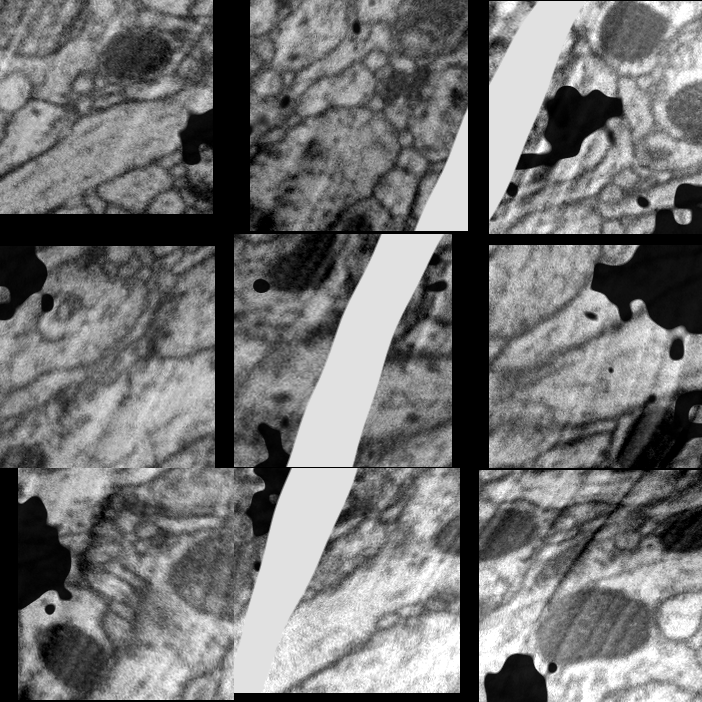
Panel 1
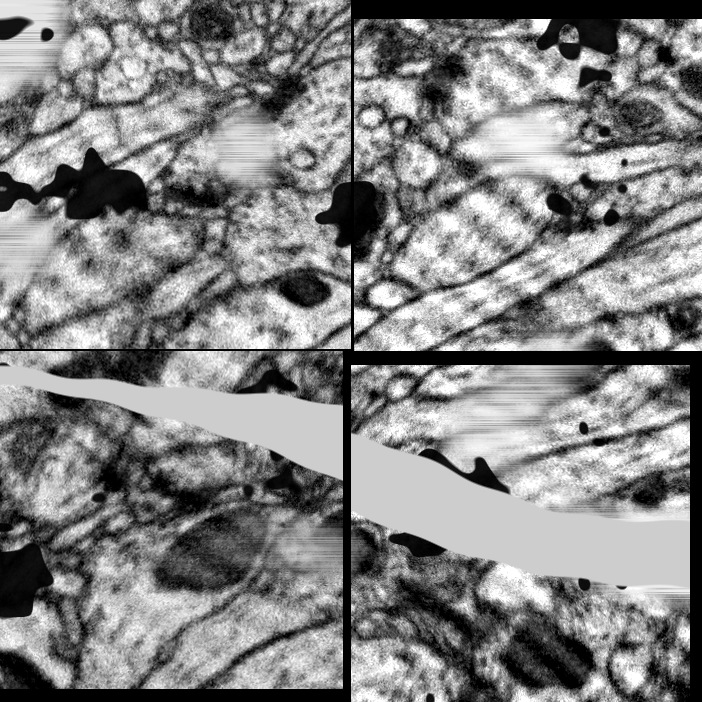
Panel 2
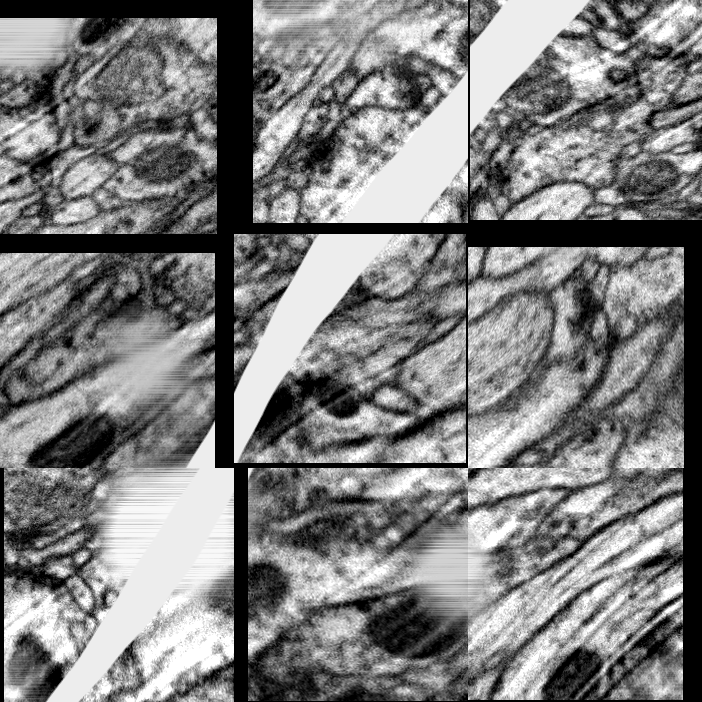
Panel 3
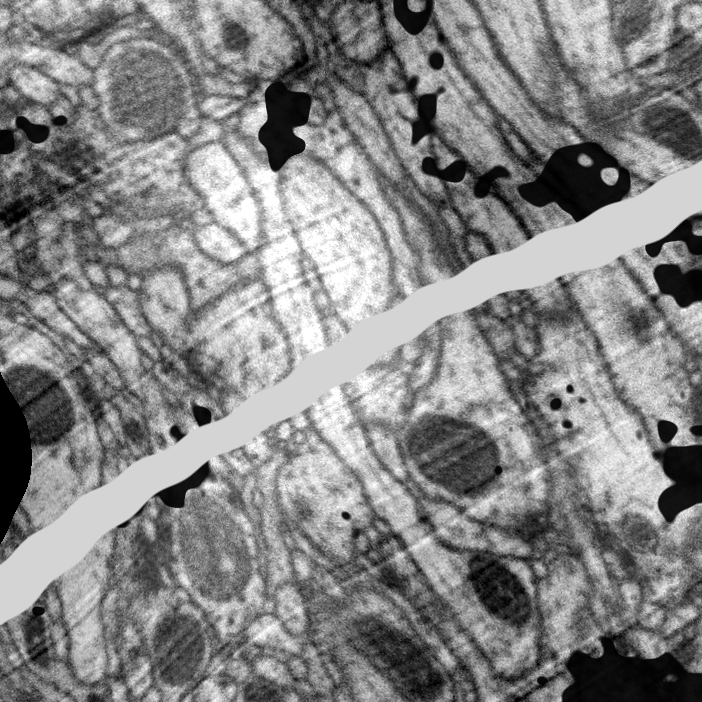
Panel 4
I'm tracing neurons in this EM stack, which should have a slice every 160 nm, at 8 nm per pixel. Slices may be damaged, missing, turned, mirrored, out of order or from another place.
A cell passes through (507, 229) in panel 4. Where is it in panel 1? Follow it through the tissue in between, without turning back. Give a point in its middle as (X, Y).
(585, 455)

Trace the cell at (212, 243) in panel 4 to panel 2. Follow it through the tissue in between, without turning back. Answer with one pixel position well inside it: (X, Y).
(417, 165)

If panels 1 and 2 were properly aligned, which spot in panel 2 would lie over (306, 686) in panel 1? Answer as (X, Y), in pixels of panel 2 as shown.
(274, 647)

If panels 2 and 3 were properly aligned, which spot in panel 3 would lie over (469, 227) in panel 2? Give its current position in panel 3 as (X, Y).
(491, 339)

